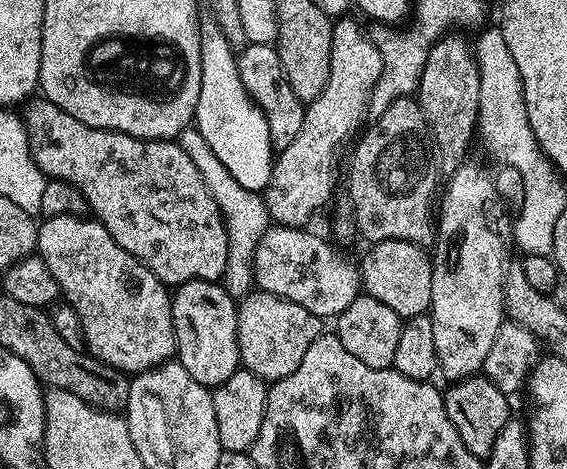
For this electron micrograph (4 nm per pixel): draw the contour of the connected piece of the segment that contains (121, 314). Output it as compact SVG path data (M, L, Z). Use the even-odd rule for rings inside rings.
M61 215L60 217L52 217L51 219L43 218L41 222L38 223L38 246L36 251L37 254L42 256L44 265L48 265L52 277L56 279L56 285L58 286L61 298L73 309L76 313L76 317L80 321L82 341L85 350L93 355L95 359L100 360L103 367L112 367L115 371L121 371L123 373L139 373L150 371L155 367L161 366L175 354L174 326L172 325L172 313L170 312L170 300L172 295L168 290L167 284L161 283L139 259L132 257L132 253L120 249L120 245L116 245L116 241L112 237L112 233L108 233L108 229L104 229L102 223L90 217L77 219L71 215Z

